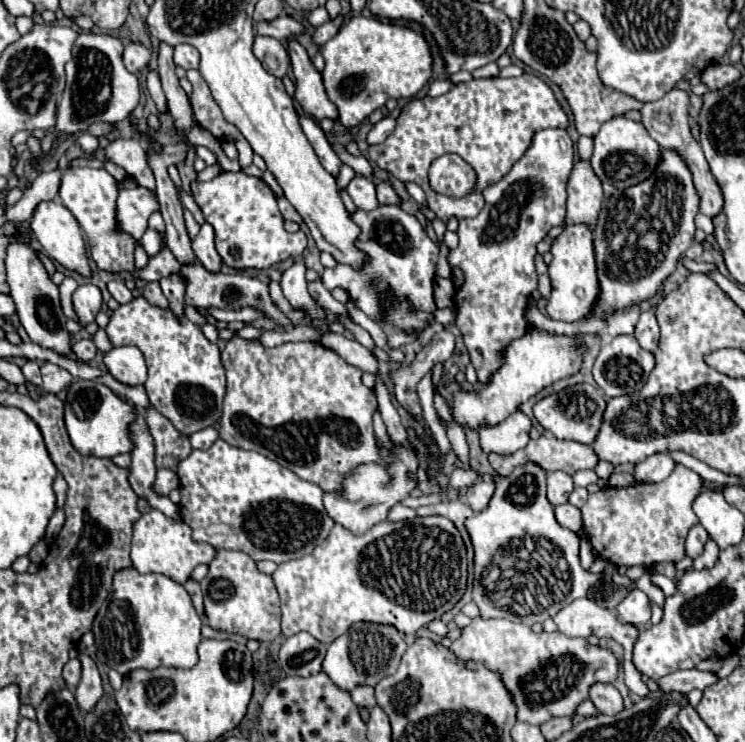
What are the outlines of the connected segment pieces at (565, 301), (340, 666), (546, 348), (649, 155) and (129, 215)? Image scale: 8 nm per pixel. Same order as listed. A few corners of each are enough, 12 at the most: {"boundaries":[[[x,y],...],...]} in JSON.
{"boundaries":[[[569,225],[551,245],[551,319],[581,321],[601,293],[593,235]],[[353,623],[323,671],[343,691],[375,687],[407,649],[393,625]],[[541,329],[513,341],[503,367],[455,393],[455,421],[497,425],[543,387],[577,373],[573,339]],[[607,121],[591,167],[627,189],[651,177],[661,147],[639,121]],[[119,191],[117,221],[137,241],[159,211],[155,191]]]}

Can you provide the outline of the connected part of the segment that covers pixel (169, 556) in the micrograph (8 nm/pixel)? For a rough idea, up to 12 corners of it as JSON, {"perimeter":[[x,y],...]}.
{"perimeter":[[157,509],[133,525],[139,573],[185,583],[215,547],[195,543],[185,521]]}

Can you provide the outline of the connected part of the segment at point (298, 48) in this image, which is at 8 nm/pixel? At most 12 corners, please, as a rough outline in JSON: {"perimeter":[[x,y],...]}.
{"perimeter":[[293,37],[289,51],[297,77],[295,99],[319,121],[337,119],[321,75]]}

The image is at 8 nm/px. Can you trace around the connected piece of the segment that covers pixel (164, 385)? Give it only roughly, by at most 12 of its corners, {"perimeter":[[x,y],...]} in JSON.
{"perimeter":[[143,297],[105,329],[149,367],[149,401],[183,435],[215,425],[225,371],[205,319]]}

